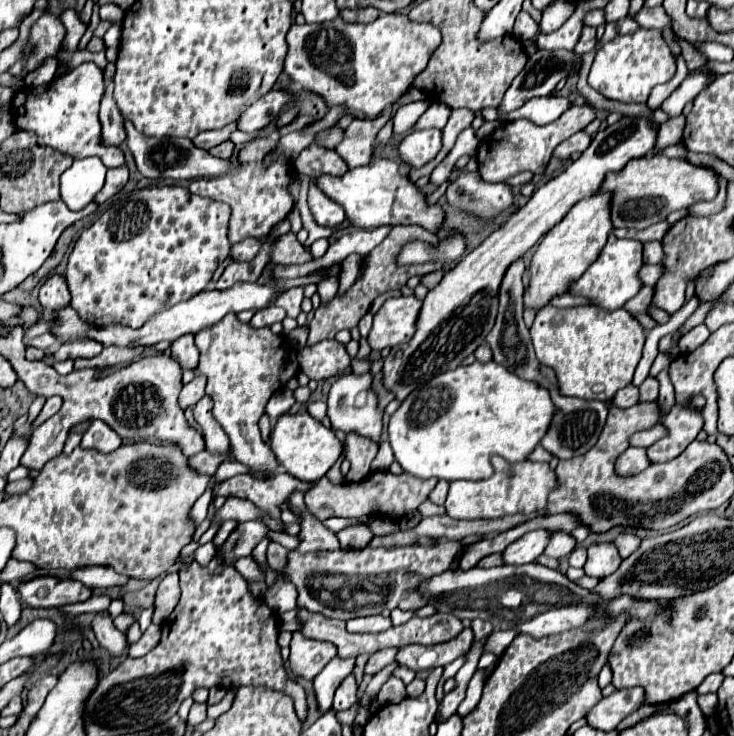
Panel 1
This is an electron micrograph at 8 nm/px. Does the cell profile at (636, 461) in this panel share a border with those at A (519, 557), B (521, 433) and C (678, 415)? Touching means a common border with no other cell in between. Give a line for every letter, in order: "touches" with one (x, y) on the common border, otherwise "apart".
A: apart
B: apart
C: touches (646, 457)

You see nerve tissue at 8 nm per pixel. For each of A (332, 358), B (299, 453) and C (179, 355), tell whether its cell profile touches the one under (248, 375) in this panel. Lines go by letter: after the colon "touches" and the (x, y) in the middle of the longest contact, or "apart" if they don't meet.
A: touches (298, 361)
B: touches (275, 457)
C: touches (198, 352)

